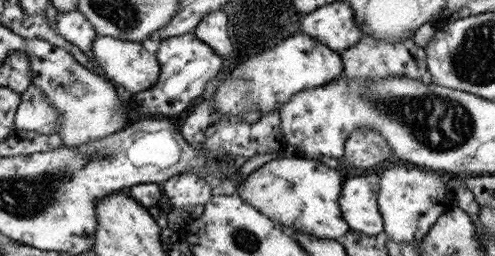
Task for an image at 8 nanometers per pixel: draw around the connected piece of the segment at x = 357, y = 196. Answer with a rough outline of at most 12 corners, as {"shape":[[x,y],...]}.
{"shape":[[379,177],[345,179],[338,196],[350,230],[373,237],[384,231]]}

